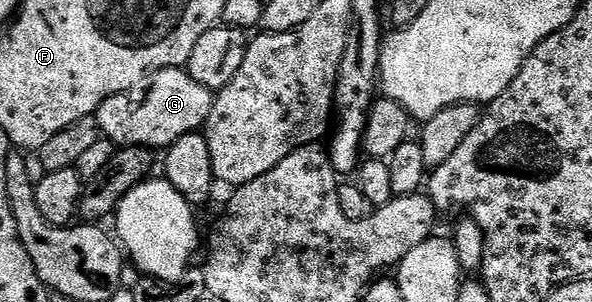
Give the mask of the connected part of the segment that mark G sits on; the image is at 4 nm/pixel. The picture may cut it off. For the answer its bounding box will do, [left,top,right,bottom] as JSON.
[95,68,216,150]

